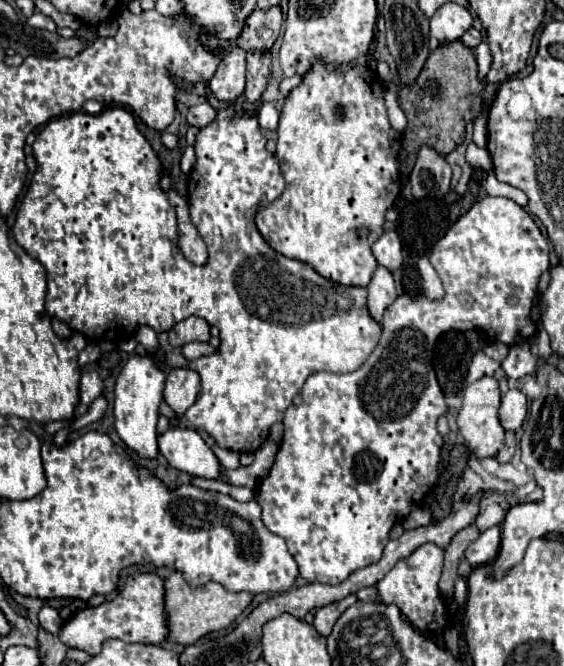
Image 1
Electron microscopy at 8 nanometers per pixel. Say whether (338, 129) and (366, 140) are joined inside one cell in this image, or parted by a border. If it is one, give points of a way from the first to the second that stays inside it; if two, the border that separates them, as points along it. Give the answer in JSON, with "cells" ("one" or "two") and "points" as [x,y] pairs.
{"cells":"one","points":[[370,134]]}

